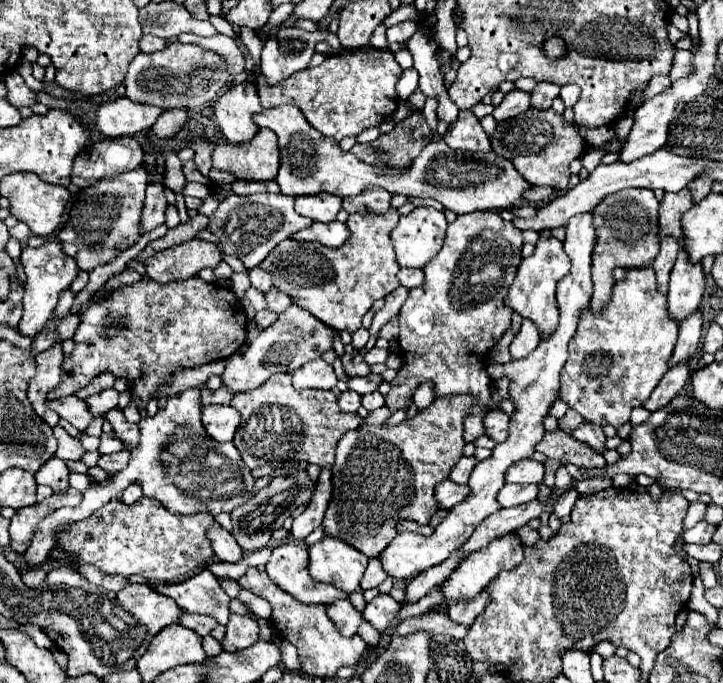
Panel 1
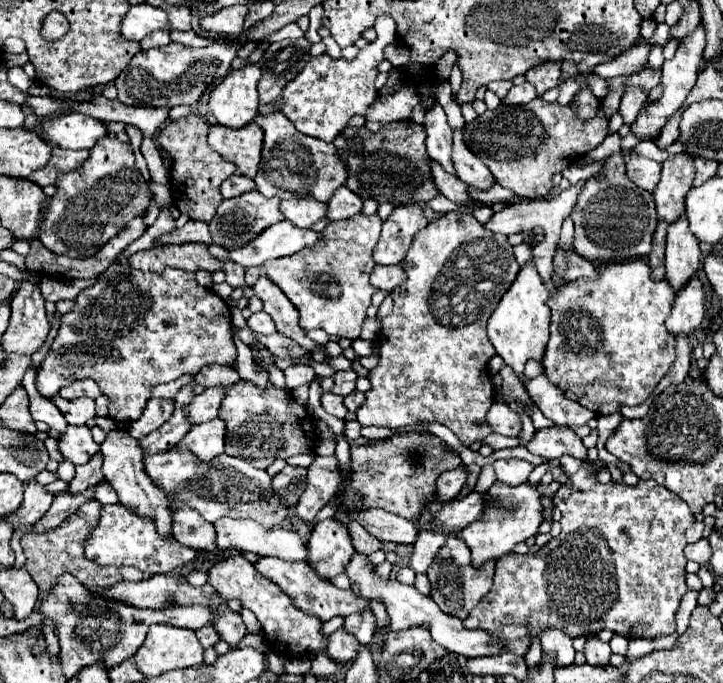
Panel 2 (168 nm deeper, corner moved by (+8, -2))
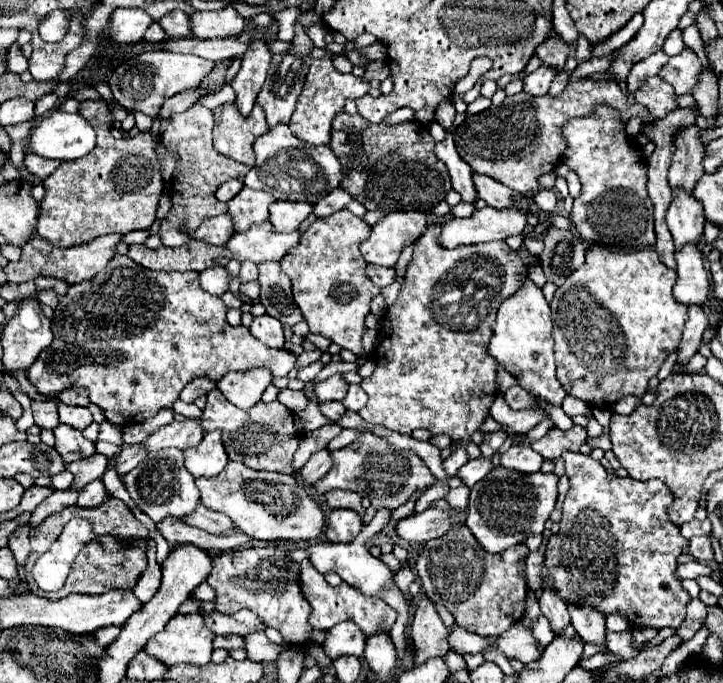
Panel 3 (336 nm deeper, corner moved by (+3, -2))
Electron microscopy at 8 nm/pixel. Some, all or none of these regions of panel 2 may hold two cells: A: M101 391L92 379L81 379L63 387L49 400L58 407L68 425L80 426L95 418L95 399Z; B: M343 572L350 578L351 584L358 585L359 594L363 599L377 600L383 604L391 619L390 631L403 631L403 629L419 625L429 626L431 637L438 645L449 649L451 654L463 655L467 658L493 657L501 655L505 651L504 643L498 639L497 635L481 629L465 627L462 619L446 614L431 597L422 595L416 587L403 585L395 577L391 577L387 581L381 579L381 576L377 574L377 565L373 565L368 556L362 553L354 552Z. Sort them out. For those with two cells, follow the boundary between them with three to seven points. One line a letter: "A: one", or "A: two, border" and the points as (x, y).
A: two, border (58, 394), (69, 399), (81, 396), (89, 397), (93, 400)
B: one

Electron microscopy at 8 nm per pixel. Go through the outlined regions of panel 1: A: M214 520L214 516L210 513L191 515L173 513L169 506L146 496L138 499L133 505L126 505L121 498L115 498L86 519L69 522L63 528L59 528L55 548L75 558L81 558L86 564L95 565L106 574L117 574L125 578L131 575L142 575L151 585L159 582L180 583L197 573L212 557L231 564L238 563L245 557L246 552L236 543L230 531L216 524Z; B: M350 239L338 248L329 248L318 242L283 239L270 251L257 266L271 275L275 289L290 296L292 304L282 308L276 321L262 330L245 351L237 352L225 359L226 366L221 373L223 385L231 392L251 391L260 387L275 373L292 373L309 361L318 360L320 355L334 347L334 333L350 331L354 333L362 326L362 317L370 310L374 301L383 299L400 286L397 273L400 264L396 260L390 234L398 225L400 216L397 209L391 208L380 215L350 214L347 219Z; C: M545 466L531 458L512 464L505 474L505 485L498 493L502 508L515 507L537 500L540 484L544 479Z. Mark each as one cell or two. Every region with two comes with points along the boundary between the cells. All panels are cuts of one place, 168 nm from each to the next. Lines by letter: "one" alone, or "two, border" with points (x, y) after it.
A: two, border (215, 524), (205, 533), (214, 556)
B: two, border (292, 303), (294, 302), (306, 308), (337, 331)
C: two, border (505, 483), (536, 482), (539, 485)

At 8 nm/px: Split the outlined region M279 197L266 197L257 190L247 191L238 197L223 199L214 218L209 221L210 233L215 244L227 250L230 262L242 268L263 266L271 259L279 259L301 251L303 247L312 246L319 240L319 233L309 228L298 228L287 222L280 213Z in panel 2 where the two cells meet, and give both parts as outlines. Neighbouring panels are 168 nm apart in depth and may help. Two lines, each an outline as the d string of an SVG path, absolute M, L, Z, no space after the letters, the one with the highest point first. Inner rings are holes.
M257 190L247 191L243 195L238 195L238 197L223 199L217 207L214 218L209 221L210 233L215 244L222 245L227 251L248 244L266 227L283 221L284 218L279 210L280 203L279 197L266 197Z
M283 219L279 223L266 227L254 239L243 247L231 248L227 251L230 262L242 268L263 266L271 259L279 259L301 251L303 247L318 242L319 233L309 228L298 228Z

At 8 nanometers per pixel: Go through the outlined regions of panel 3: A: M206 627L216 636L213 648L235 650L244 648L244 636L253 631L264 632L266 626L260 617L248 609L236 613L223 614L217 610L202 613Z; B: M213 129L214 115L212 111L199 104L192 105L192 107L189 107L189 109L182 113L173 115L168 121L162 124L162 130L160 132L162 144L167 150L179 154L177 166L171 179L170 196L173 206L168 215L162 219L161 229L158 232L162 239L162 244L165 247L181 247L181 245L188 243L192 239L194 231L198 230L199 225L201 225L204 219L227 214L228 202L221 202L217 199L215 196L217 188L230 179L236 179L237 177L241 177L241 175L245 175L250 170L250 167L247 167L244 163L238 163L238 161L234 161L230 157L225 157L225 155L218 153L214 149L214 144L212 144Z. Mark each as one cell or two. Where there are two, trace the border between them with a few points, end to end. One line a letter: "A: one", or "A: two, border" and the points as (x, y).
A: two, border (216, 635), (236, 633), (243, 637)
B: one

